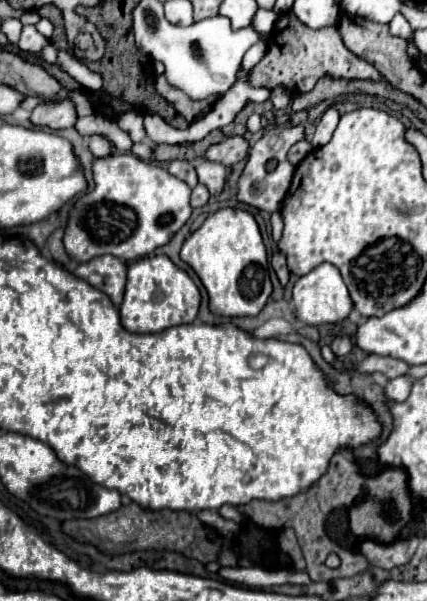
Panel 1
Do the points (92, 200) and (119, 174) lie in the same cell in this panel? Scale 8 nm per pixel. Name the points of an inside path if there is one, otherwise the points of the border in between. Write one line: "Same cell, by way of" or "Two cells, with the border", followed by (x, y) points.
Same cell, by way of (116, 177)

